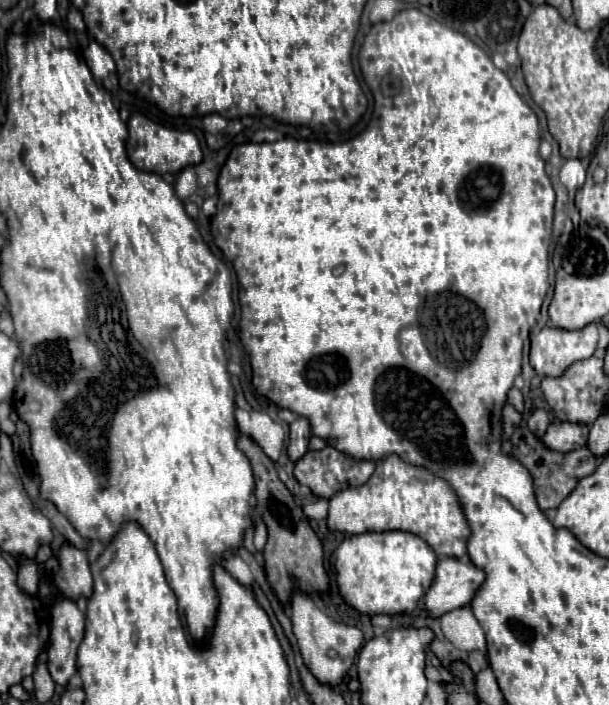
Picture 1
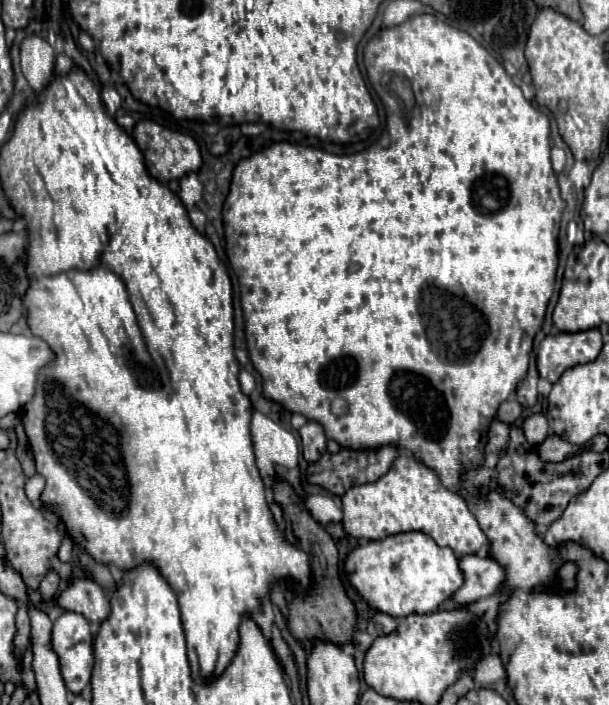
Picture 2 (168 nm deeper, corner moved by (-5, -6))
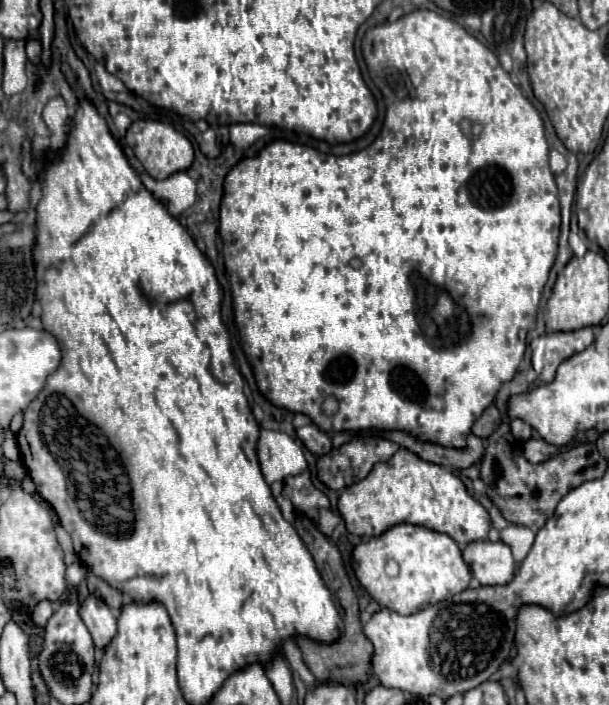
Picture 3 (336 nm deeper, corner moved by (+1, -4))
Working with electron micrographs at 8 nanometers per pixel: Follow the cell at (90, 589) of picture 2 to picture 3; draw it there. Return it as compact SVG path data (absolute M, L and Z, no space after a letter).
M90 595L82 601L82 619L94 639L94 645L104 651L118 631L116 613L104 601Z

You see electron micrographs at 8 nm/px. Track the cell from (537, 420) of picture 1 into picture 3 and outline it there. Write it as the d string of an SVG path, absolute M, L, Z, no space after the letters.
M512 419L512 421L510 421L510 429L512 429L512 435L514 435L518 441L528 441L528 439L532 437L530 425L526 425L526 423L520 421L520 419Z

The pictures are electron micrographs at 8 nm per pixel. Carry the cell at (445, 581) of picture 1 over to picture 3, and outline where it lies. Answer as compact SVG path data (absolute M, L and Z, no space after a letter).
M472 541L462 553L480 585L502 585L514 577L516 561L512 549L502 541Z

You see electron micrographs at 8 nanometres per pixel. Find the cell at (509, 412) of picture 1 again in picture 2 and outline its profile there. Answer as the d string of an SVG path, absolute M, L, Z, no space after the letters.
M492 421L490 433L488 433L488 445L486 445L486 459L484 467L496 467L498 459L506 453L510 441L510 425L504 421Z

